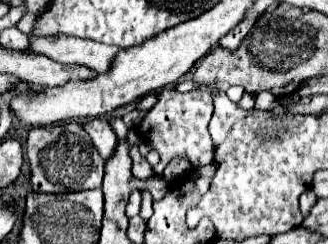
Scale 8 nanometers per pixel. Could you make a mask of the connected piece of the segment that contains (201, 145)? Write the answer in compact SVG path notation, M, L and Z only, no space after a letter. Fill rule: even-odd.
M165 89L161 93L157 105L137 125L137 131L153 143L153 149L159 151L160 162L153 167L157 177L162 177L162 170L173 157L185 157L193 165L207 165L215 159L213 139L209 137L207 131L211 113L213 113L213 99L207 91L179 93L177 89Z

